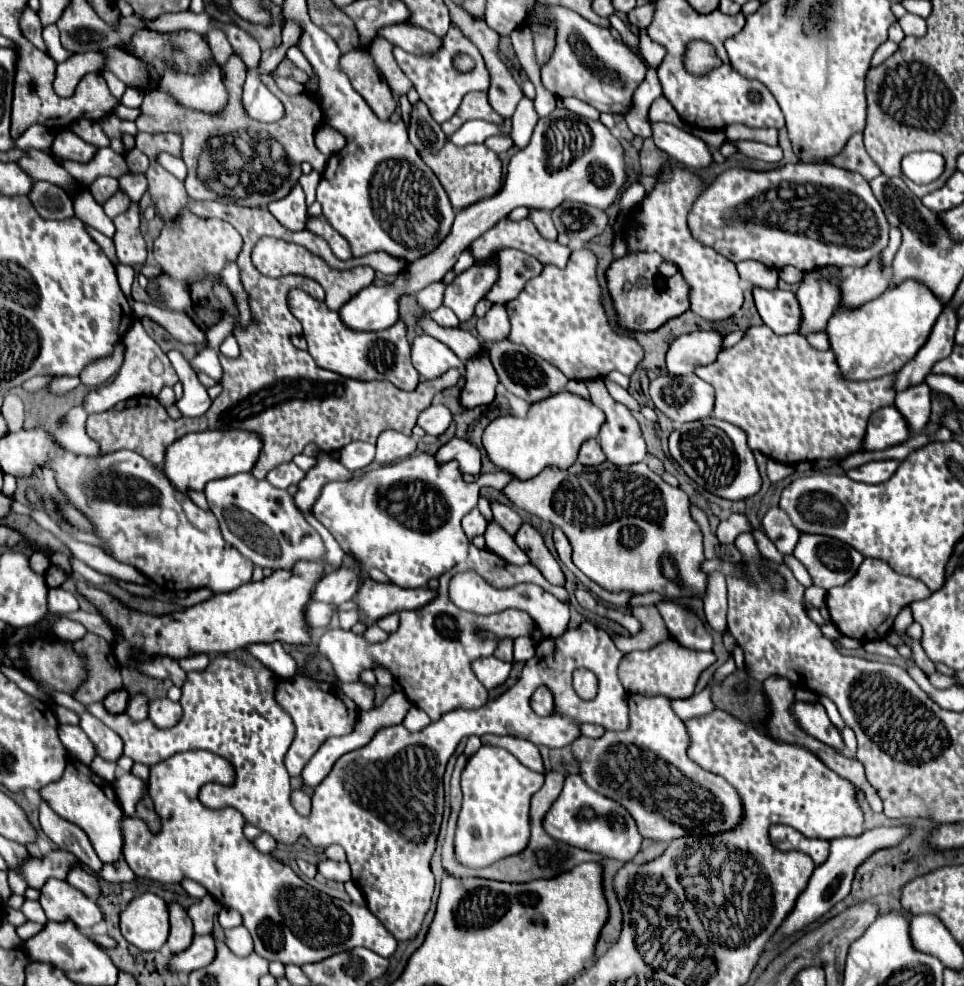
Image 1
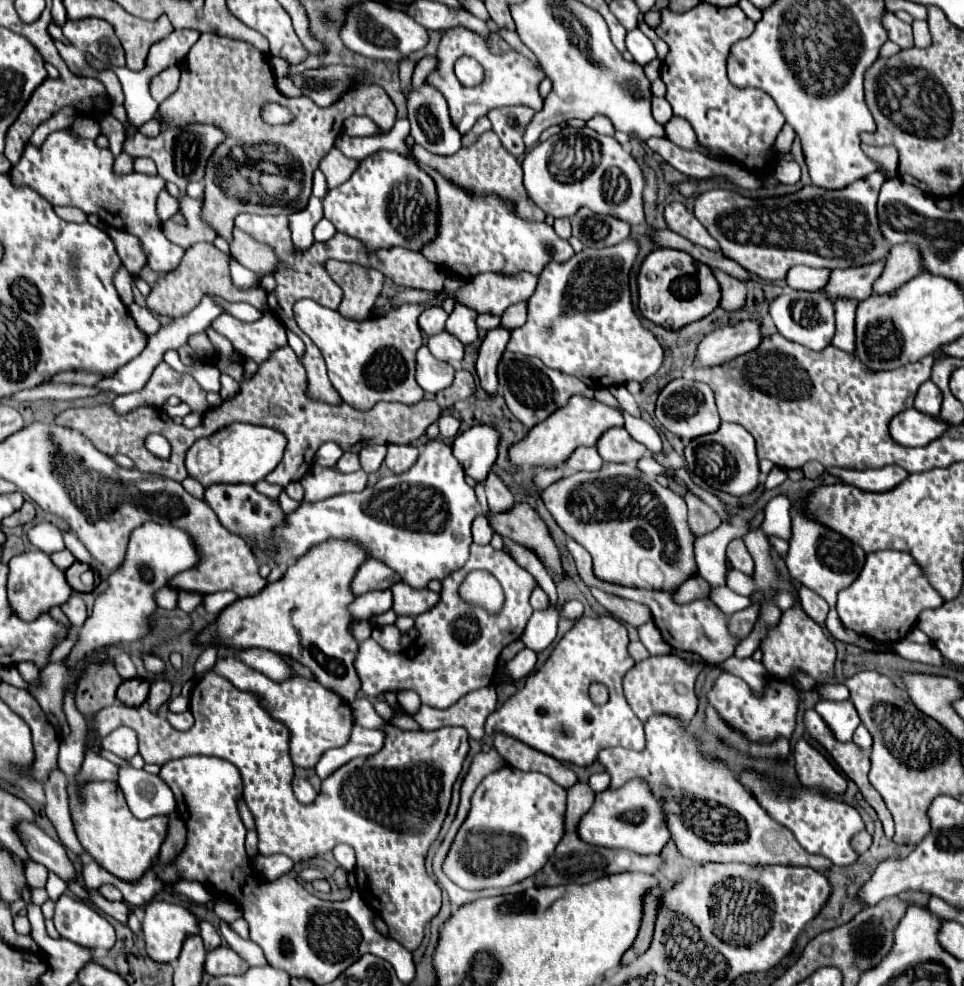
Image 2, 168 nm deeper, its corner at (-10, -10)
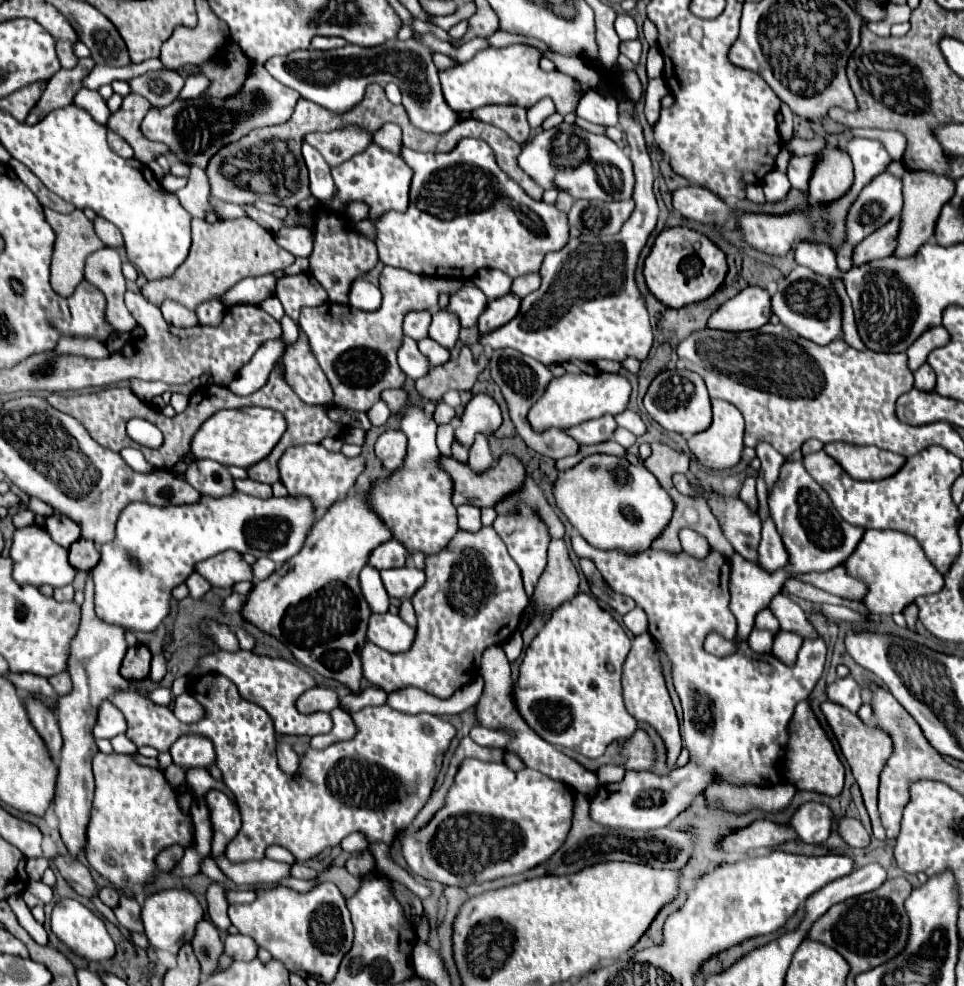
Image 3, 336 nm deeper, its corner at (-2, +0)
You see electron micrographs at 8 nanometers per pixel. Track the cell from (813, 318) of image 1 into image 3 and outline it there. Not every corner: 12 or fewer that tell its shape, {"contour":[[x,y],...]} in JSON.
{"contour":[[900,218],[864,238],[852,266],[886,258],[896,248]]}

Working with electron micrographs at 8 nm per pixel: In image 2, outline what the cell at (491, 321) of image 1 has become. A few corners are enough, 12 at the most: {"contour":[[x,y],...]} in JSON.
{"contour":[[512,304],[502,314],[504,328],[518,328],[526,322],[528,304]]}

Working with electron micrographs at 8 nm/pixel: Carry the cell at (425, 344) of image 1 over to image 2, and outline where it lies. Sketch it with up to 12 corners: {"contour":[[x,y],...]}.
{"contour":[[416,354],[416,382],[436,394],[452,384],[454,368]]}

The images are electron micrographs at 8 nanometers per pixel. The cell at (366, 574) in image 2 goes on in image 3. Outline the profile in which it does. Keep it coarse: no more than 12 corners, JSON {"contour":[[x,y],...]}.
{"contour":[[388,540],[374,548],[368,566],[402,568],[406,548]]}

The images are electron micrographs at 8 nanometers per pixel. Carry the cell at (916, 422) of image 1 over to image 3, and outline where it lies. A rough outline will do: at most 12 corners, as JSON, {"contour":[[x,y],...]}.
{"contour":[[928,364],[914,372],[914,388],[932,392],[936,374]]}

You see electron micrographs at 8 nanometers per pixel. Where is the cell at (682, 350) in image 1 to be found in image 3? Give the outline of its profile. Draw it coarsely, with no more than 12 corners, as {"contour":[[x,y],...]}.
{"contour":[[750,286],[708,318],[708,328],[758,330],[768,322],[770,294]]}

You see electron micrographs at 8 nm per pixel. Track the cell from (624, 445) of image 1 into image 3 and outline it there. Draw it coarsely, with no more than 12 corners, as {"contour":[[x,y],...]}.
{"contour":[[606,414],[566,430],[578,444],[608,442],[618,424]]}

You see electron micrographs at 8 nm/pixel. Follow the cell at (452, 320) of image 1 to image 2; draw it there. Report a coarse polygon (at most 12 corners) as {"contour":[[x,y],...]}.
{"contour":[[444,332],[430,336],[428,350],[436,360],[458,366],[464,344]]}

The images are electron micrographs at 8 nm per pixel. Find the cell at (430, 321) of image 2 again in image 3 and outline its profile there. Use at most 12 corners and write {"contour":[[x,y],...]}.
{"contour":[[406,314],[404,334],[414,340],[428,336],[432,314]]}

